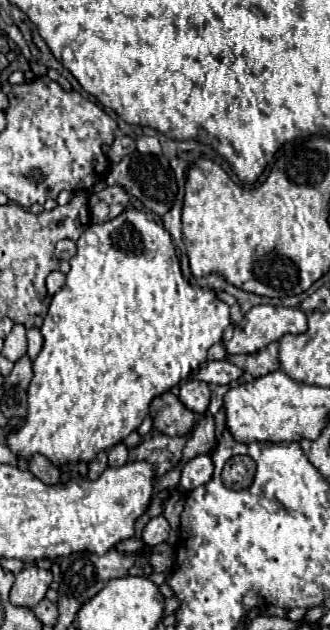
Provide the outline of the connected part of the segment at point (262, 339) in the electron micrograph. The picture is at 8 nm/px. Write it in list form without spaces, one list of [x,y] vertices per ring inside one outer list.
[[[257,305],[233,327],[233,337],[225,341],[225,351],[229,355],[255,353],[269,343],[279,341],[285,333],[297,335],[305,329],[307,317],[301,309]]]

